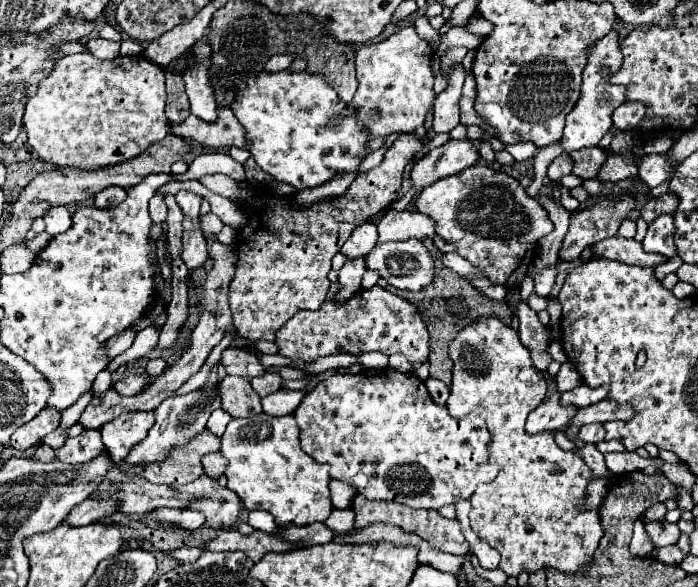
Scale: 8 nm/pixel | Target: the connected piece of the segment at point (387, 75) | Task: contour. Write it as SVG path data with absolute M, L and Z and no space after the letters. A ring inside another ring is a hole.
M404 26L386 40L362 46L356 52L358 90L352 104L356 104L356 120L368 130L368 138L414 132L418 126L424 126L426 114L436 100L432 56L432 44L420 38L414 26Z

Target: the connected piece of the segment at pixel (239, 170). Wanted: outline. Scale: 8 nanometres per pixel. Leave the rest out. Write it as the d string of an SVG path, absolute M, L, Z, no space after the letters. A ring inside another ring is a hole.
M208 152L194 158L188 172L178 176L178 180L190 180L190 178L202 178L206 174L228 174L234 180L244 180L244 168L242 164L234 162L228 154L222 152Z

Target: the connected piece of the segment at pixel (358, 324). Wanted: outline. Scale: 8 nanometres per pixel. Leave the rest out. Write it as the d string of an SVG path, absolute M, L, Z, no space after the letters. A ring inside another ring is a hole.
M376 284L370 290L356 292L342 304L326 300L316 312L300 310L300 314L290 318L276 332L276 346L280 356L302 362L312 362L336 352L382 352L386 356L404 354L414 364L428 360L430 334L414 304ZM334 330L340 340L334 340Z

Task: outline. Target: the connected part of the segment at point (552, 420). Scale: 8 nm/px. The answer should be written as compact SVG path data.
M556 392L552 398L542 402L538 408L534 408L526 420L526 432L528 434L542 434L542 432L554 432L568 424L568 418L576 414L576 408L572 406L560 406L560 392Z

